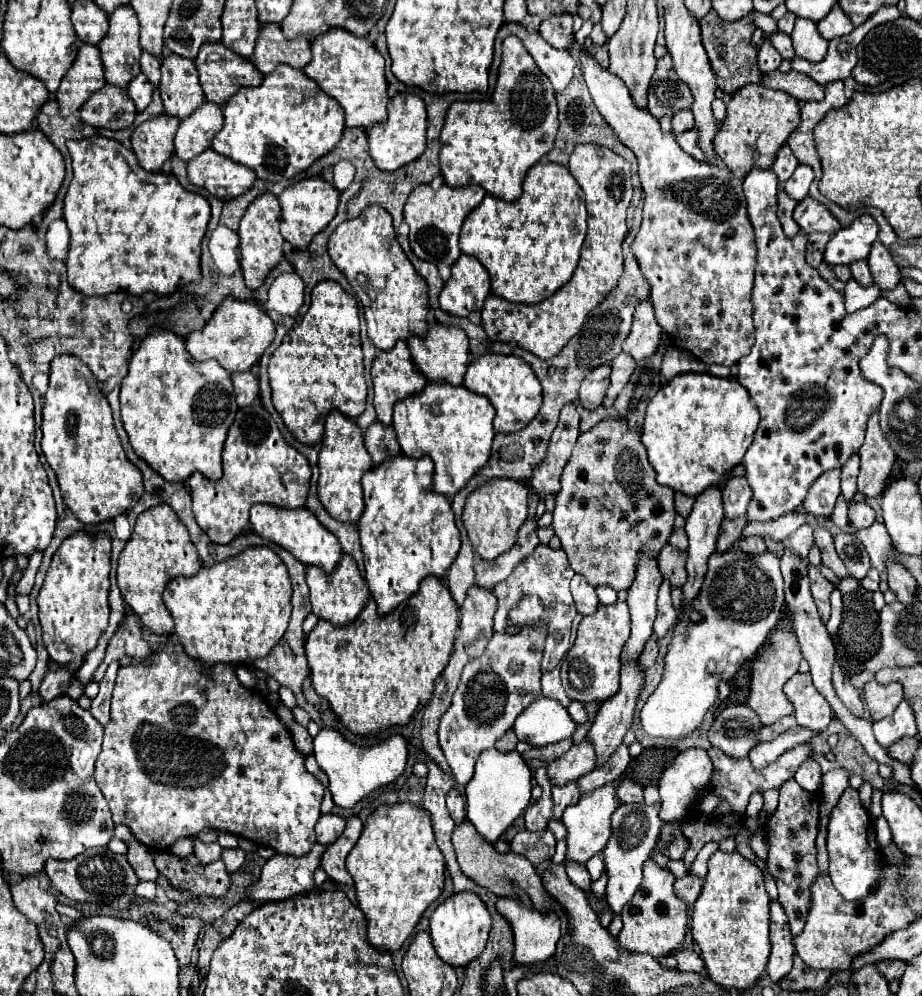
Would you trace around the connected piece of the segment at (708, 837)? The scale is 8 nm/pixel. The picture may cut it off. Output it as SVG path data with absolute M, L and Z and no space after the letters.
M802 743L802 745L796 745L796 747L788 749L788 753L782 753L772 765L768 765L768 769L752 769L752 763L748 761L748 757L744 757L744 759L726 757L724 751L720 751L720 749L716 749L716 747L710 747L710 749L708 749L708 757L710 757L710 761L712 761L712 777L710 777L710 787L708 787L708 791L714 793L714 795L718 795L718 797L720 797L720 803L718 803L718 807L716 807L712 813L702 813L700 809L694 807L692 813L688 813L688 817L684 819L686 825L682 827L682 833L684 833L684 837L686 837L688 843L690 843L690 847L686 849L684 859L682 859L684 865L686 865L686 869L690 869L692 861L696 859L696 853L698 853L708 841L716 841L716 843L718 843L718 841L722 841L722 839L726 839L726 837L734 837L738 825L740 825L740 823L744 821L744 817L746 817L746 805L748 805L748 799L750 799L752 793L756 793L756 791L764 793L764 791L768 791L768 789L780 787L784 781L788 781L788 779L794 777L796 769L798 769L806 759L810 759L810 755L812 755L810 745Z

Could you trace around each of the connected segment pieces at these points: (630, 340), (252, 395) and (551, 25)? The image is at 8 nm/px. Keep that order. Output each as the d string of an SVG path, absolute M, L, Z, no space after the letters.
M640 301L640 305L636 307L636 313L634 313L632 331L626 337L622 349L626 353L630 353L636 359L636 363L650 359L660 345L660 333L662 333L662 329L654 317L652 303Z
M252 371L246 373L232 373L234 393L240 407L252 405L258 399L258 377Z
M556 15L550 17L548 21L542 21L540 25L540 35L556 49L568 49L568 37L574 37L572 29L572 15Z

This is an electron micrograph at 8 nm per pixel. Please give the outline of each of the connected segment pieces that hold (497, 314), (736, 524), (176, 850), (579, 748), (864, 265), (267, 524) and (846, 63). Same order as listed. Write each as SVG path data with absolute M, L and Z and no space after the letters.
M586 143L574 147L568 169L582 187L588 209L588 233L572 279L542 303L510 303L490 295L482 309L482 327L486 325L490 341L514 343L540 359L554 357L582 329L586 315L608 297L608 291L612 291L622 277L622 241L628 233L626 209L632 201L630 163L610 149Z
M746 515L744 517L736 517L736 521L728 521L728 519L722 521L722 531L720 531L720 537L718 537L718 553L728 551L734 545L734 541L740 539L746 521L748 521Z
M182 837L177 840L169 849L172 855L185 858L194 853L194 837Z
M588 737L582 743L574 743L560 759L548 763L548 773L554 785L564 785L572 779L580 779L596 767L596 753Z
M864 259L864 261L854 261L852 265L850 265L850 269L852 269L852 277L860 283L860 285L864 285L864 287L868 287L868 285L872 285L874 281L872 281L872 273L870 273L870 269L868 269L868 261Z
M258 503L250 509L250 523L252 523L252 529L260 537L274 541L282 549L286 549L290 555L294 555L300 563L320 567L324 573L332 573L342 557L340 541L336 541L336 535L328 533L328 529L324 529L320 525L320 521L316 521L316 517L312 517L312 513L308 513L306 507L284 509L284 507L270 507L270 505Z
M882 7L876 15L872 15L864 25L856 27L850 35L832 39L828 43L828 53L826 53L824 61L812 63L812 61L804 61L804 59L796 57L796 59L792 59L792 69L806 73L818 85L826 85L830 81L846 79L846 77L850 77L852 65L856 65L856 45L864 39L864 35L872 27L876 27L884 21L894 21L898 17L900 17L898 7Z

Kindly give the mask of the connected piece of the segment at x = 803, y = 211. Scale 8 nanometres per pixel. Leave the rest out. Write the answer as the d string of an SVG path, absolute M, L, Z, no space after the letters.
M804 197L796 209L794 209L794 221L800 225L802 231L806 233L828 233L834 235L840 229L840 221L832 217L826 205L816 201L814 197Z

